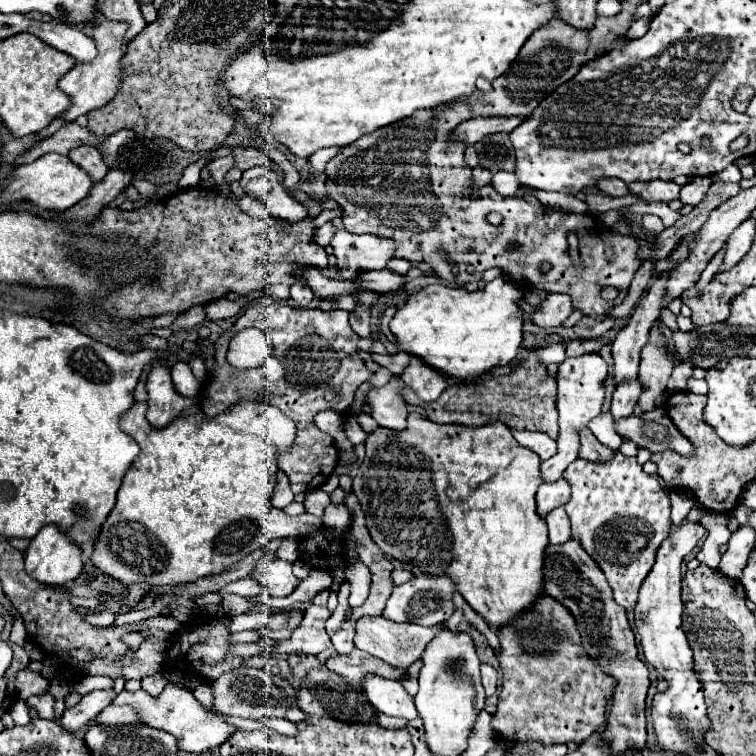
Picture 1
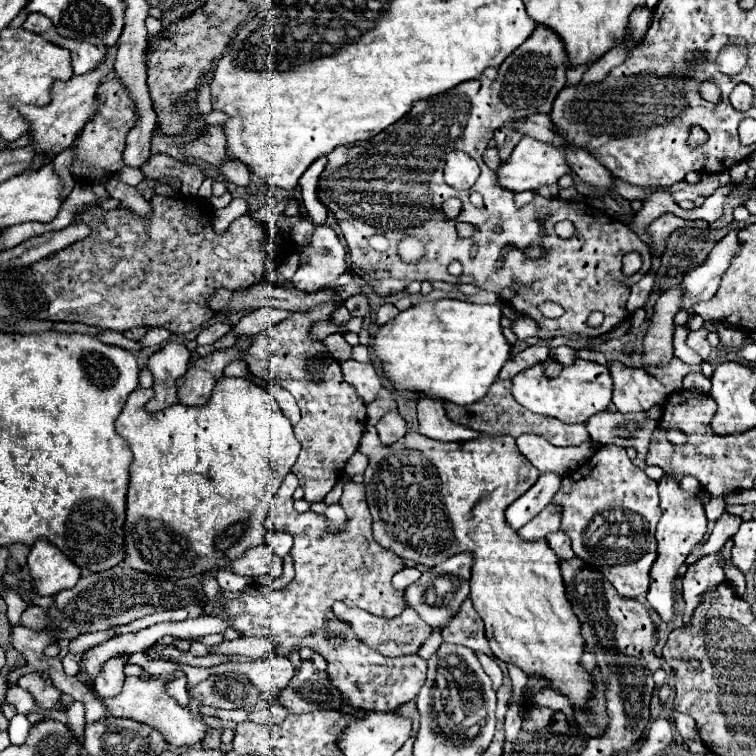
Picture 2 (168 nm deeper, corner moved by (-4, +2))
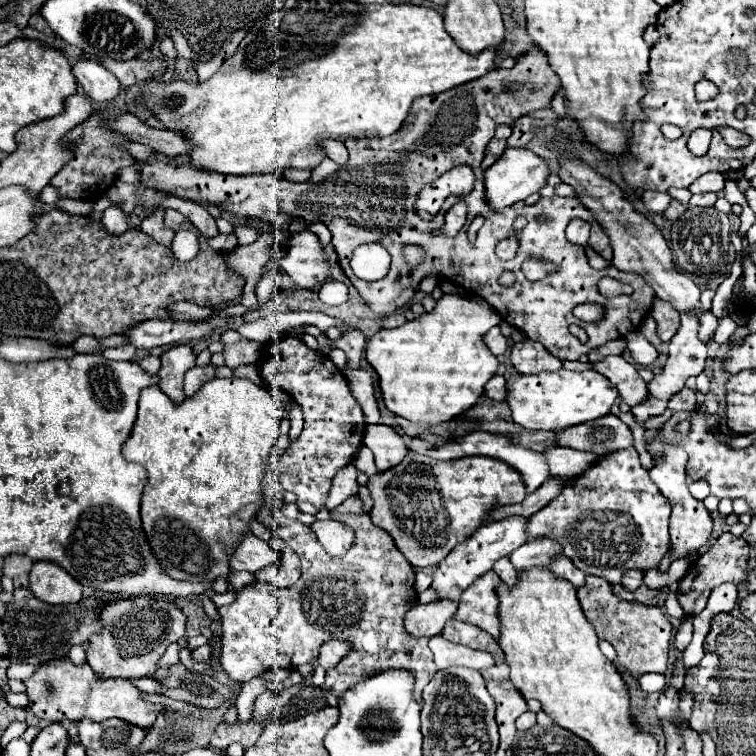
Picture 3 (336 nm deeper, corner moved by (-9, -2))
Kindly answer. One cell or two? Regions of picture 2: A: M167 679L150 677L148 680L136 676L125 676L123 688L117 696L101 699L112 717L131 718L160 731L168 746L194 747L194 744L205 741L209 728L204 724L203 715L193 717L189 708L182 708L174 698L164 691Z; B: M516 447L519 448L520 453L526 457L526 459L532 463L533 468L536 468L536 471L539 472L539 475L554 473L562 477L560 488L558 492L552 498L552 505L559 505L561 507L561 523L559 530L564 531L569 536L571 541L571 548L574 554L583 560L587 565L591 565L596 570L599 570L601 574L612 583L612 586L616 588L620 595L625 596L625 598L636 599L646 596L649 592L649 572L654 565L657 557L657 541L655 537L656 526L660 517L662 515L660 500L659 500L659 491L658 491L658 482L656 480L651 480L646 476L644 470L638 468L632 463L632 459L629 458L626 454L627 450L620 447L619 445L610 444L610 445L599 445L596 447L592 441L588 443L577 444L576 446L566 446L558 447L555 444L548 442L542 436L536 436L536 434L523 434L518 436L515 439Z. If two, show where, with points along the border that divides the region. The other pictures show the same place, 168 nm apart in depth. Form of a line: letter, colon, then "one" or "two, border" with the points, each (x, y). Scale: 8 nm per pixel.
A: one
B: two, border (597, 447), (575, 470), (562, 477)

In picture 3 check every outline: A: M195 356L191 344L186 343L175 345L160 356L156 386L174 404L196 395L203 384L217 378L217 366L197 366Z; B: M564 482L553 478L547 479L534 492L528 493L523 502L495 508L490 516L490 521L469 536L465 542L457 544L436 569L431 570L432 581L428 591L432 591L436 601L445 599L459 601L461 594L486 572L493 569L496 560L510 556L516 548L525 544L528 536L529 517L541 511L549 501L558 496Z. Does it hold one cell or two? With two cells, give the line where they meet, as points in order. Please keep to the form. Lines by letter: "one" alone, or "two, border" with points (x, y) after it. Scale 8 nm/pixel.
A: two, border (195, 366), (191, 367), (183, 377), (183, 393), (186, 397)
B: two, border (528, 517), (520, 514), (509, 514), (500, 519), (490, 521)

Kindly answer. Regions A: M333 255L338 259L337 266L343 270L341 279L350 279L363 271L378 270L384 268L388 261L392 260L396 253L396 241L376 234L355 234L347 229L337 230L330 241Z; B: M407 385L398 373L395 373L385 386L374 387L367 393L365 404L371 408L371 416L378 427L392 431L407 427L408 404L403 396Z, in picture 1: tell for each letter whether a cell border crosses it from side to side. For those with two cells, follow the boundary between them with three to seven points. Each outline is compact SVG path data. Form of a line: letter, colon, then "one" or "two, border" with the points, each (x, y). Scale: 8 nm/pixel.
A: one
B: one

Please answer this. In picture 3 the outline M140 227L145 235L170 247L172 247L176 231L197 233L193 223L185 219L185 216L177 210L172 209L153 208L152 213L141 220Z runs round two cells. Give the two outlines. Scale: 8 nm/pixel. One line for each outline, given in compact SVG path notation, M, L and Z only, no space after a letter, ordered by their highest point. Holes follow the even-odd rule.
M153 208L152 213L148 214L143 220L141 220L140 230L150 238L158 240L161 244L172 247L172 241L175 237L176 231L165 226L164 212L165 209Z
M165 209L164 223L167 228L174 231L191 231L197 233L193 223L190 223L188 219L185 219L185 216L177 212L177 210Z

